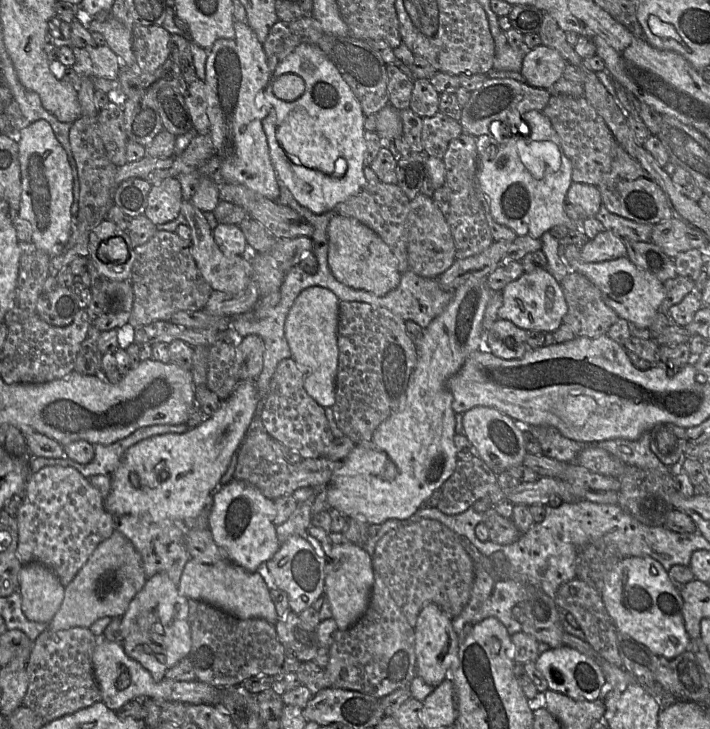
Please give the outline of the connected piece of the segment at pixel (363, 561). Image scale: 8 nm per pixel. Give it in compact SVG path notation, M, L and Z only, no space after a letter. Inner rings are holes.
M333 535L333 548L325 565L325 594L329 599L333 618L339 630L353 626L365 613L374 584L372 556L362 546L343 542L341 535Z

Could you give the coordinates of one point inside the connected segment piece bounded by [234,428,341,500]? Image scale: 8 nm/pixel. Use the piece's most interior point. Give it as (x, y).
(260, 462)

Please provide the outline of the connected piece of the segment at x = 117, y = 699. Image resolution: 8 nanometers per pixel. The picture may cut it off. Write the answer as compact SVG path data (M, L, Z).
M103 637L97 638L92 663L94 676L101 691L102 701L113 711L117 711L131 700L140 699L180 701L193 705L207 704L217 706L223 692L223 688L217 688L198 680L185 682L164 678L157 682L148 670L125 653L122 644L110 642Z

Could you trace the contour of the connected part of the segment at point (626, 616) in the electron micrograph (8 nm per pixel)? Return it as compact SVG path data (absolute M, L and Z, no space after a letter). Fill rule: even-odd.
M649 556L621 559L605 576L600 595L617 630L647 646L659 657L672 659L690 650L683 619L680 587L669 578L667 570Z

